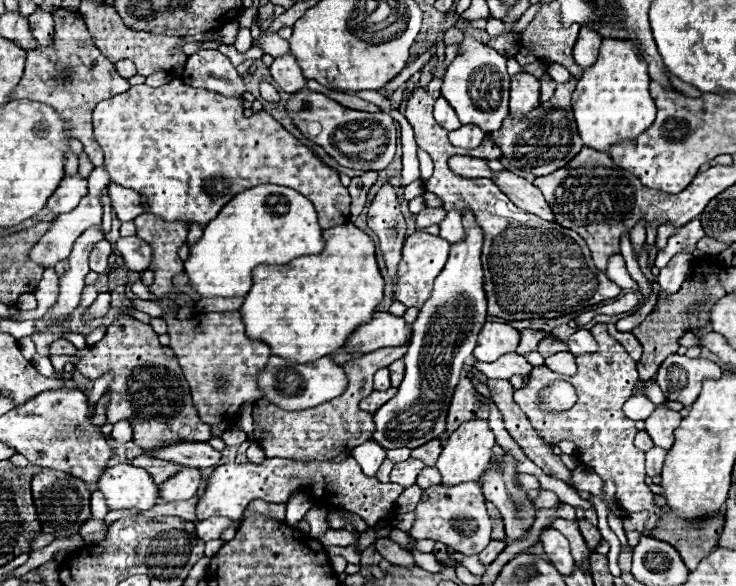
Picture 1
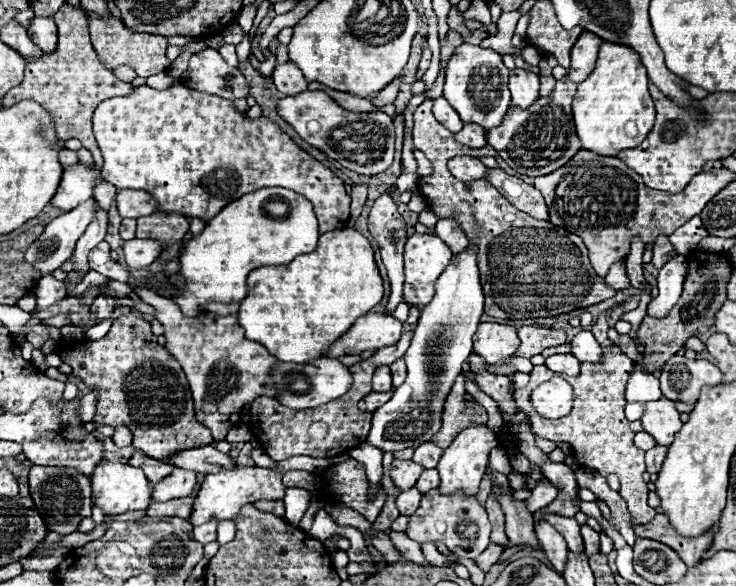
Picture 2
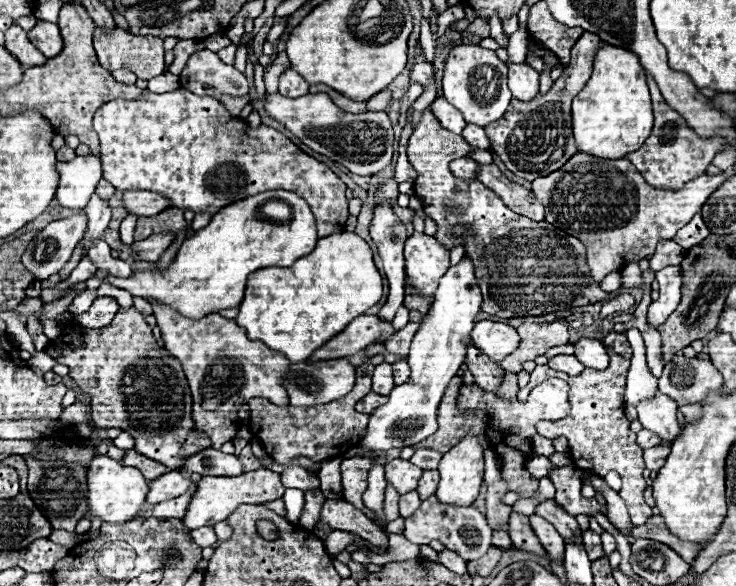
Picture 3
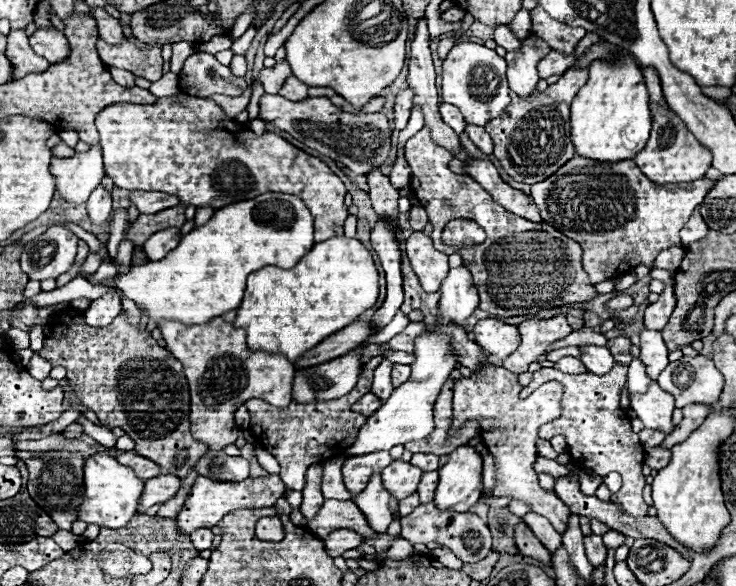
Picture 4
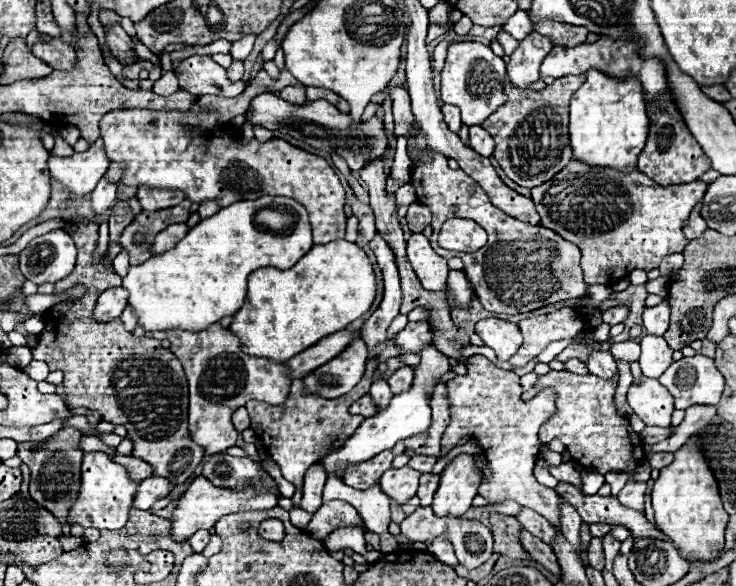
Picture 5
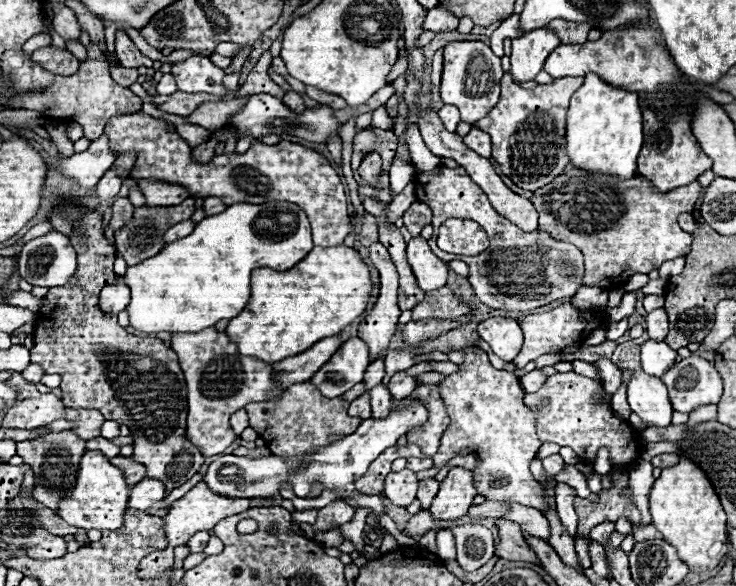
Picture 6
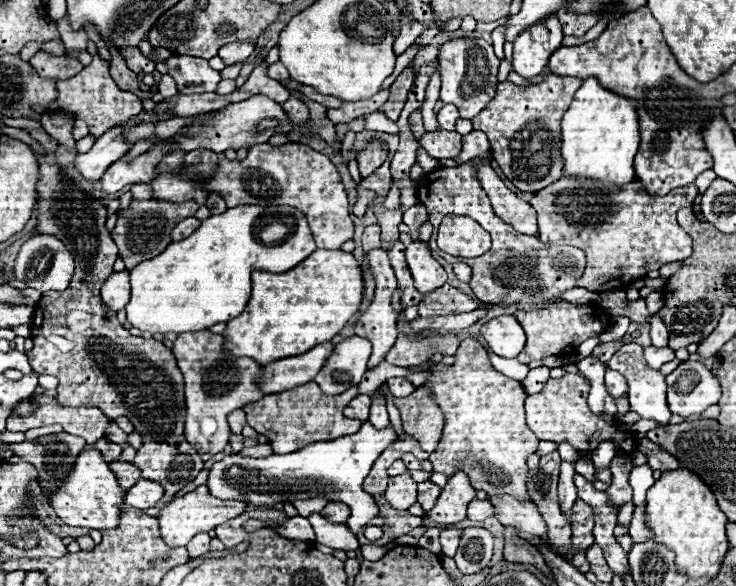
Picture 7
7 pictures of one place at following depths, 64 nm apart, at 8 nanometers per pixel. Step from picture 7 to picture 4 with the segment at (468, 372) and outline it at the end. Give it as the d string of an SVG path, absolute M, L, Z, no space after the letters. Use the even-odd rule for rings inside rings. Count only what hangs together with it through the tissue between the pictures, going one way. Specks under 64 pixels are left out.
M484 366L480 374L472 374L470 378L460 378L454 384L454 424L452 432L456 432L466 420L480 422L480 436L486 444L488 452L494 456L496 464L496 488L492 496L512 496L514 500L528 502L532 510L552 522L552 526L564 534L570 518L568 506L554 494L546 492L538 486L538 474L532 468L536 460L536 438L538 428L544 422L552 422L562 414L562 394L564 386L560 382L546 382L536 388L530 398L520 400L520 384L518 374L504 370L502 366Z

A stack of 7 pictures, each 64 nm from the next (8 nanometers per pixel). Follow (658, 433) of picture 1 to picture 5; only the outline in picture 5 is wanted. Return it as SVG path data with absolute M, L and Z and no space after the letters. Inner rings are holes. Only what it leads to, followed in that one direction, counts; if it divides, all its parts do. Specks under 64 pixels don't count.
M644 378L640 386L630 386L628 404L644 420L646 426L670 428L670 416L674 410L672 394L652 378Z

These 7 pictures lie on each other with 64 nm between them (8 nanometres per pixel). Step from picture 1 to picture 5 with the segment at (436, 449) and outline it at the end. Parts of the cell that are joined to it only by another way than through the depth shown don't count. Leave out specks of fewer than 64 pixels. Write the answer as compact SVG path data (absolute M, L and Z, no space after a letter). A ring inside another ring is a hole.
M412 456L410 458L410 462L408 462L414 470L418 470L418 472L432 472L432 468L434 468L434 464L436 464L436 458L434 456Z

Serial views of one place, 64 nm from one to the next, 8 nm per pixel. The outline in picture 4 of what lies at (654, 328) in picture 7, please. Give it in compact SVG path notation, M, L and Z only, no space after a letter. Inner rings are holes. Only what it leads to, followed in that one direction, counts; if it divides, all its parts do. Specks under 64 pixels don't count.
M650 270L650 276L652 276L652 279L662 280L664 290L662 290L658 302L654 302L646 308L644 324L646 324L648 330L658 330L660 332L664 328L664 324L668 322L674 306L676 306L676 294L674 294L676 272L674 270Z

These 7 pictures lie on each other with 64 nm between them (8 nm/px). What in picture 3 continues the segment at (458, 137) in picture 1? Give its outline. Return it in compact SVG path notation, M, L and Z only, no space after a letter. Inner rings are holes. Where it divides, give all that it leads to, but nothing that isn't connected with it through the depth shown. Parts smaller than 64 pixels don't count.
M466 126L466 128L462 130L462 138L464 138L470 146L474 146L474 148L490 150L490 142L488 142L488 138L486 138L486 132L484 132L484 128L480 128L480 126Z

